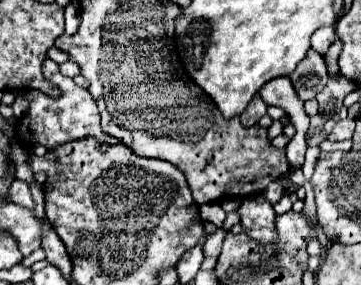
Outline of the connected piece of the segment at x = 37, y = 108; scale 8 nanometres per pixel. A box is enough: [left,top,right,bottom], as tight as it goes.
[17,59,119,149]

